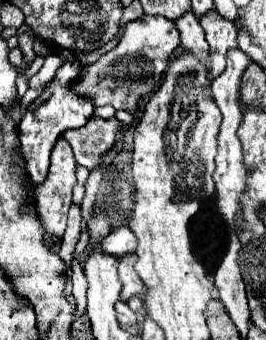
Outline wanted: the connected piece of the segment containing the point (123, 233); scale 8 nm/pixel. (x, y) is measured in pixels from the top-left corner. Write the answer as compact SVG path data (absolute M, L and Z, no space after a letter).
M119 226L117 230L113 230L101 242L101 252L103 254L109 254L109 256L131 254L131 252L135 252L135 248L137 248L135 234L129 228L125 228L125 226Z

